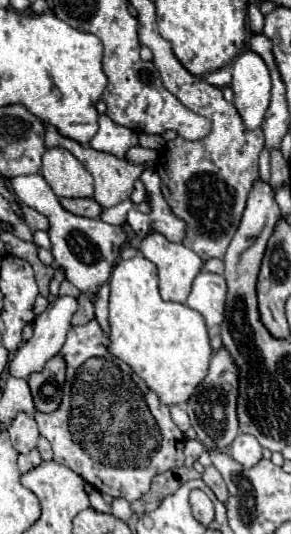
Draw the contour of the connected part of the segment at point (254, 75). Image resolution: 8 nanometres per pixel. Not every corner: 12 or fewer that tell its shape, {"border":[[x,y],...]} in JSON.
{"border":[[253,50],[231,64],[235,108],[259,128],[269,106],[269,68]]}

